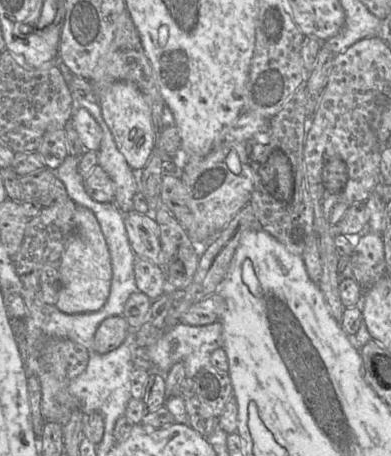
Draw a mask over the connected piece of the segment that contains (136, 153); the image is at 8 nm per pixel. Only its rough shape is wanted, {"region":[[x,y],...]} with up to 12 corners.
{"region":[[133,82],[96,101],[118,150],[142,171],[155,148],[152,114]]}

